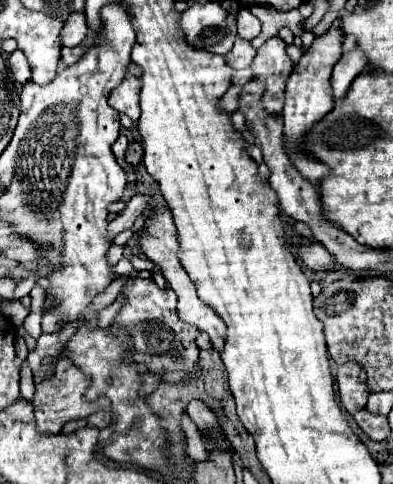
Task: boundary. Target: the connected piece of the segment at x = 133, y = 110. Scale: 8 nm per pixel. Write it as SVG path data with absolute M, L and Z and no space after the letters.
M130 62L126 66L126 74L122 82L108 94L108 104L116 108L120 114L130 116L134 122L140 118L140 106L138 106L138 92L140 92L140 68Z

